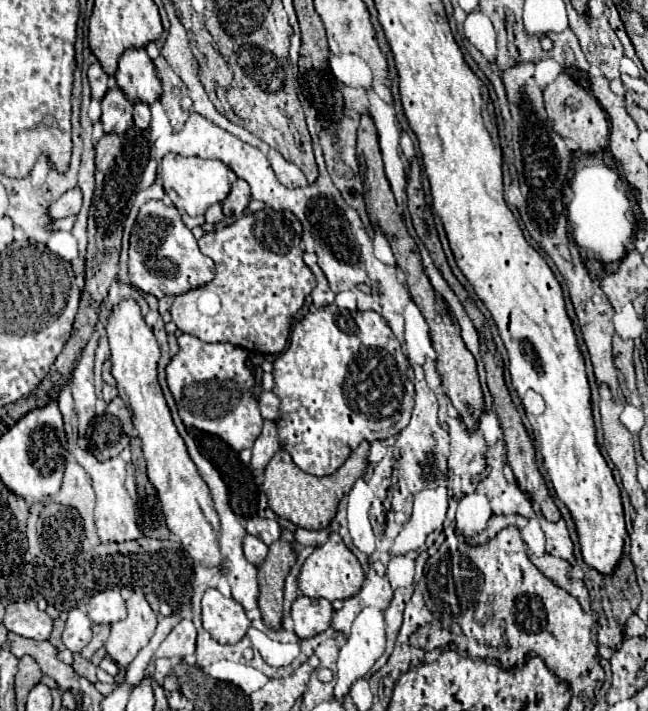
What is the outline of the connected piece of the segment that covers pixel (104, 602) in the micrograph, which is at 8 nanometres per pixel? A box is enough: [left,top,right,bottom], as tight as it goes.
[85,589,127,623]

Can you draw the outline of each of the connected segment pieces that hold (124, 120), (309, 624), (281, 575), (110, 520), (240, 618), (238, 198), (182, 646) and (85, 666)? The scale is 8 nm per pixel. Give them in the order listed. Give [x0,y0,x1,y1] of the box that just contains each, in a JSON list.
[[101,87,133,135],[291,595,333,639],[259,529,295,629],[59,383,139,543],[201,589,251,643],[223,179,251,217],[155,619,197,659],[73,653,97,683]]

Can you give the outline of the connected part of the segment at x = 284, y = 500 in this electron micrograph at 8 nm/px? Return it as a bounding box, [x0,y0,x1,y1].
[260,441,369,529]

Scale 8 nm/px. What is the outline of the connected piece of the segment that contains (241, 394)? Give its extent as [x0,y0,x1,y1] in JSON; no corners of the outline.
[167,335,263,449]

